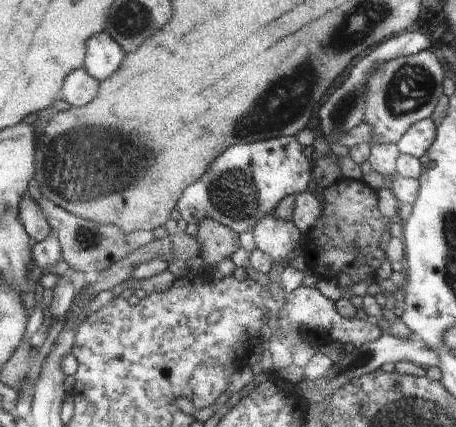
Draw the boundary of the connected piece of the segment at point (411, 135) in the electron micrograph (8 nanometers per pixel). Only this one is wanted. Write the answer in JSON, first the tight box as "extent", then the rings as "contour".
{"extent":[396,117,438,159],"contour":[[[430,117],[415,122],[396,143],[399,154],[412,155],[419,159],[430,150],[437,134],[438,128]]]}

